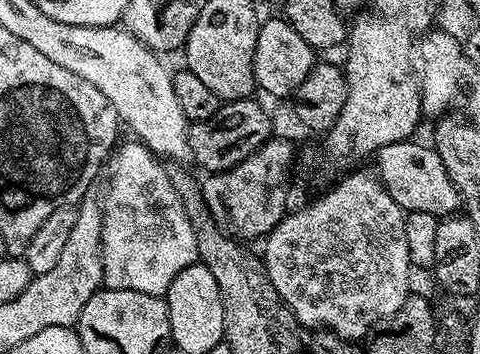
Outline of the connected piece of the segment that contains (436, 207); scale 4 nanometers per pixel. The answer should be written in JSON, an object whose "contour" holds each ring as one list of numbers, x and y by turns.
{"contour":[[415,139,403,140,376,153,374,163,380,167,380,183,405,213,425,212,437,218,453,215,462,204,460,191,450,180,450,174,446,174,446,166,442,166,435,147,416,143]]}

